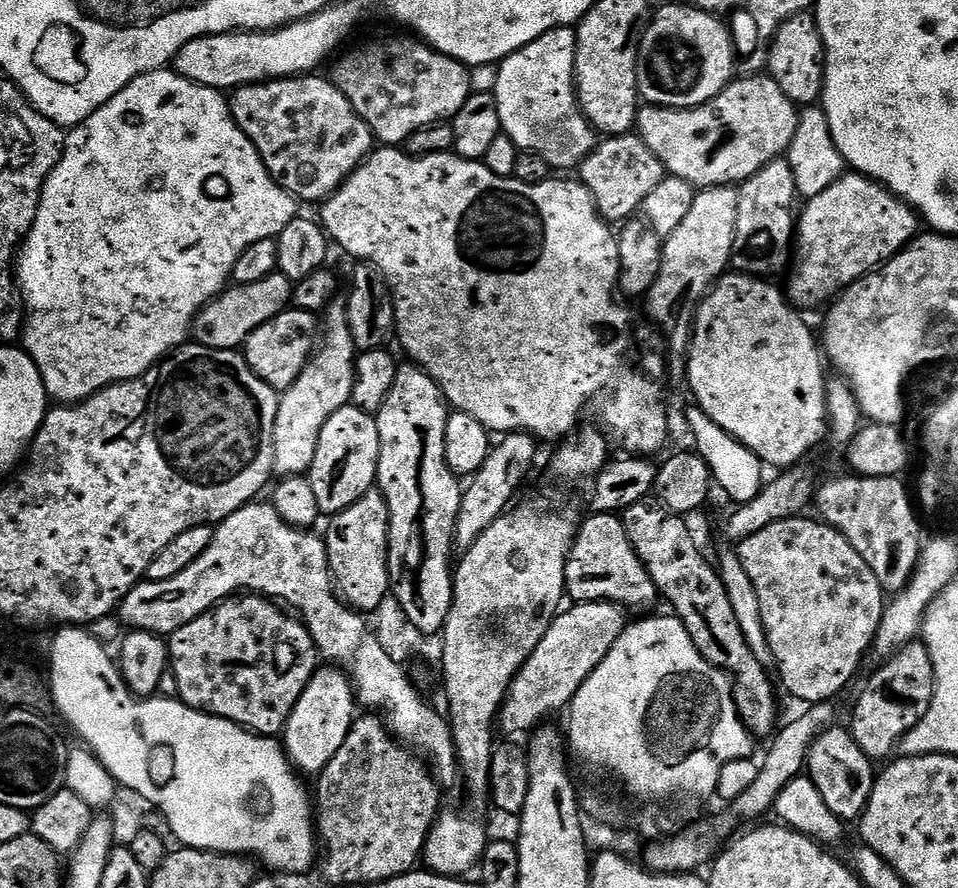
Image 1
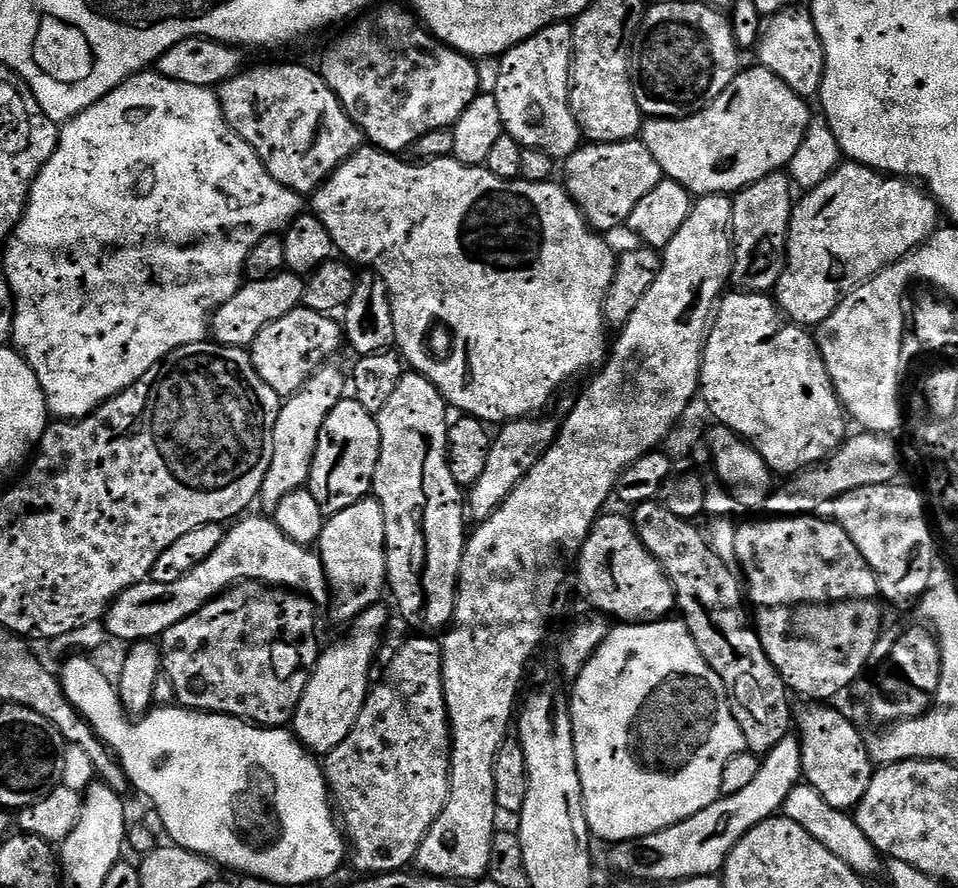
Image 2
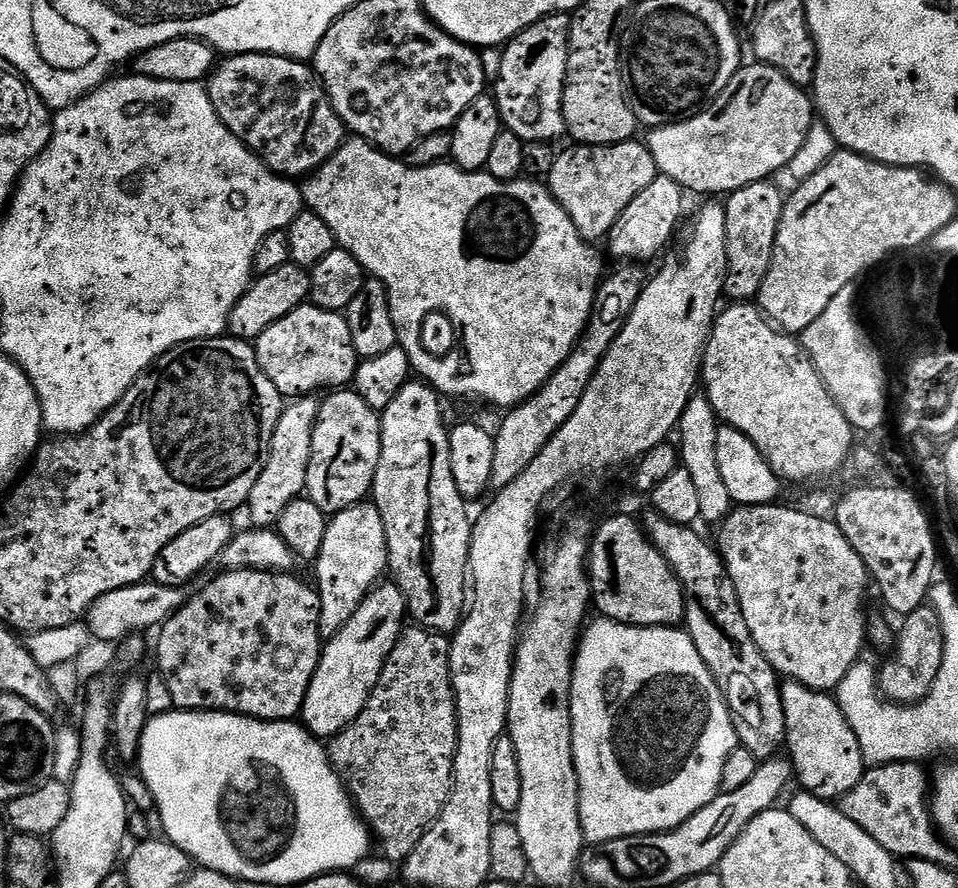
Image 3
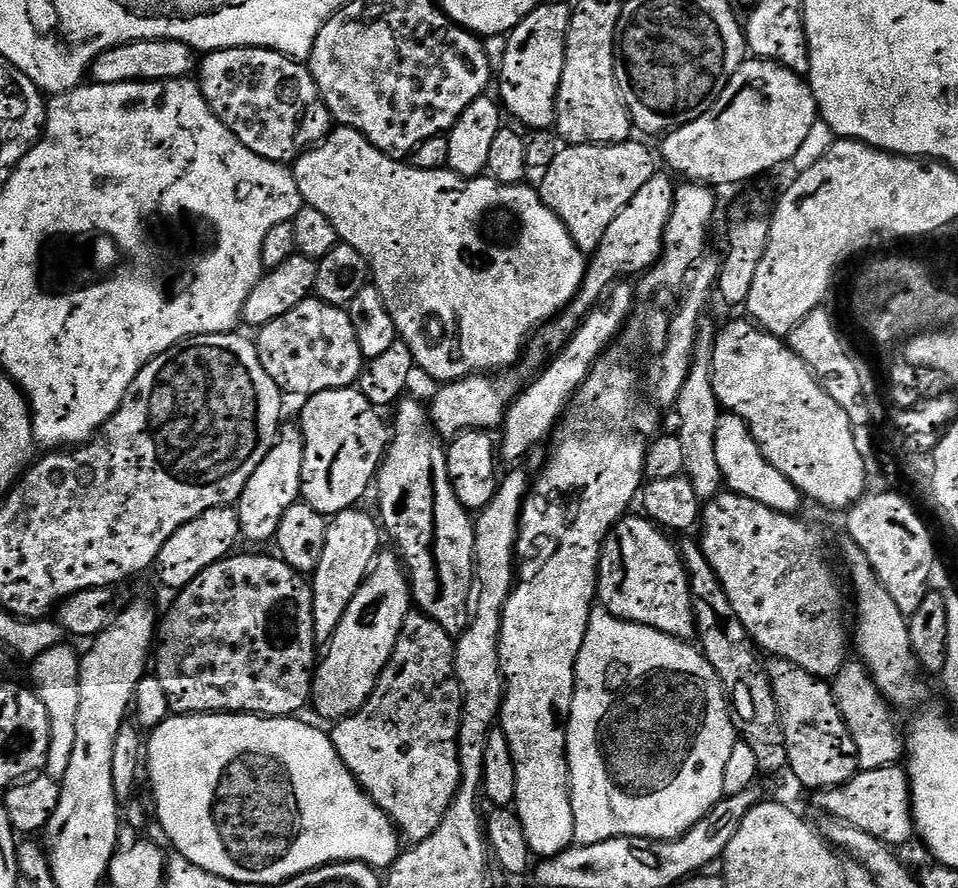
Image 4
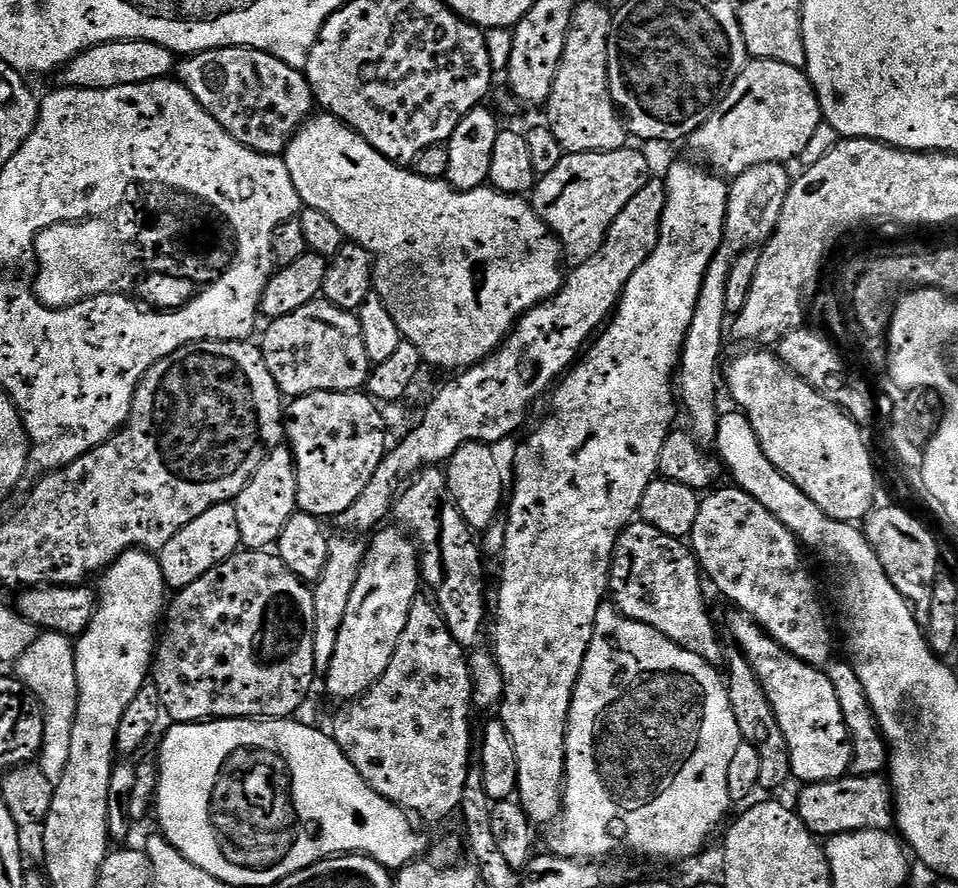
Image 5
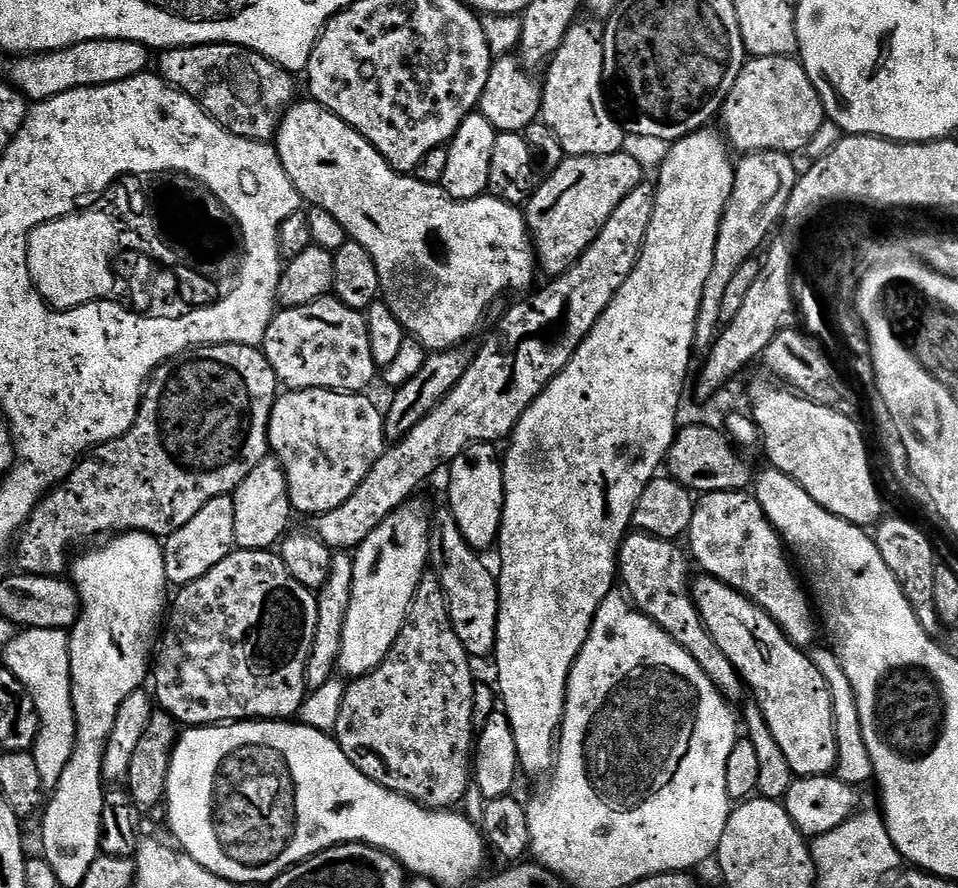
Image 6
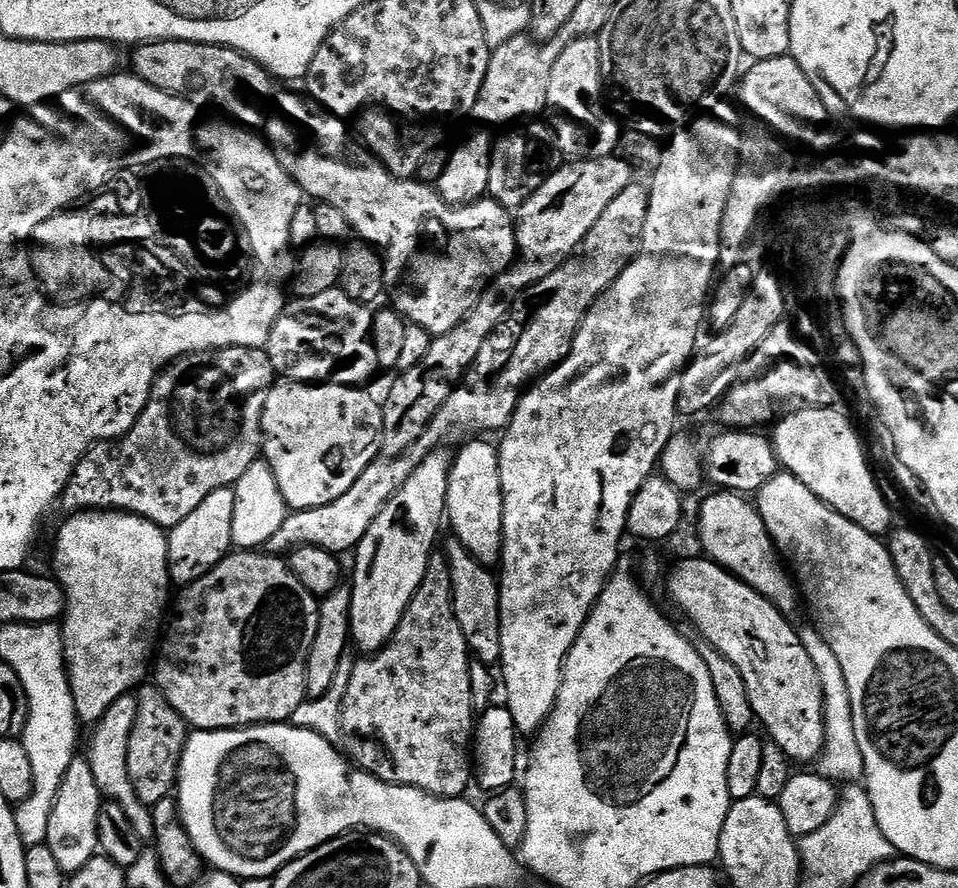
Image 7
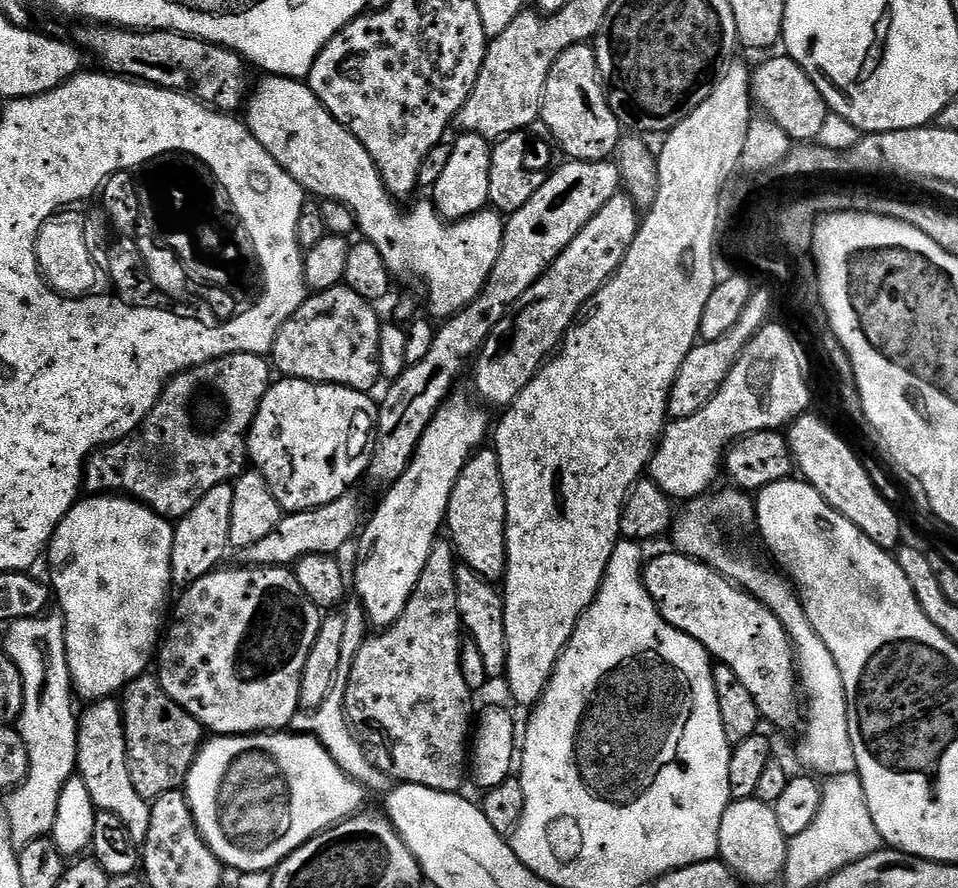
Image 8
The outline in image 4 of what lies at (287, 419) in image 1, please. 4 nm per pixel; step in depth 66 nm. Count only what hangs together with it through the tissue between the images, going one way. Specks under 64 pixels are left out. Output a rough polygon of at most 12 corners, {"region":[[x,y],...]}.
{"region":[[281,427],[234,507],[240,535],[275,541],[301,499],[304,433]]}

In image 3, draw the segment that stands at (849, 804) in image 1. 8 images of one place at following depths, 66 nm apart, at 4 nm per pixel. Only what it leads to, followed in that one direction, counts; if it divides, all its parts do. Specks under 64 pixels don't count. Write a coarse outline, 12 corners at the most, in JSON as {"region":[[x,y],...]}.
{"region":[[781,687],[795,783],[839,801],[862,746],[827,692]]}

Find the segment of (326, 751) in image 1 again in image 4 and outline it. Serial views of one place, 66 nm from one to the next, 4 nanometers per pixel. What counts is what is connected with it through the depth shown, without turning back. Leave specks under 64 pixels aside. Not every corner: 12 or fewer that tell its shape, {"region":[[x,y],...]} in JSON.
{"region":[[381,551],[312,677],[339,722],[367,702],[411,604],[399,555]]}

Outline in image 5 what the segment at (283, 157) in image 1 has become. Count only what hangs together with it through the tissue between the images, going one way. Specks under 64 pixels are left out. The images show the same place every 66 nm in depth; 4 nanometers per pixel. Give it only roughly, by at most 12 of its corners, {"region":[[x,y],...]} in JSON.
{"region":[[208,48],[174,72],[218,126],[283,154],[314,112],[303,71]]}

